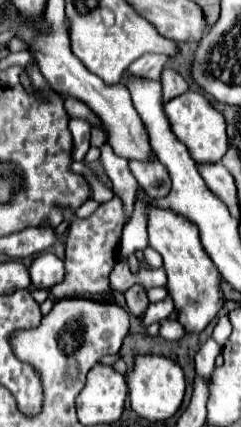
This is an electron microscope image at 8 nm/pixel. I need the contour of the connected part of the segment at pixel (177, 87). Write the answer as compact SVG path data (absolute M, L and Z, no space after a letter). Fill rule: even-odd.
M167 67L161 73L161 85L163 85L163 103L171 101L173 97L177 97L189 89L187 81L179 73L175 73L173 69L167 69Z

